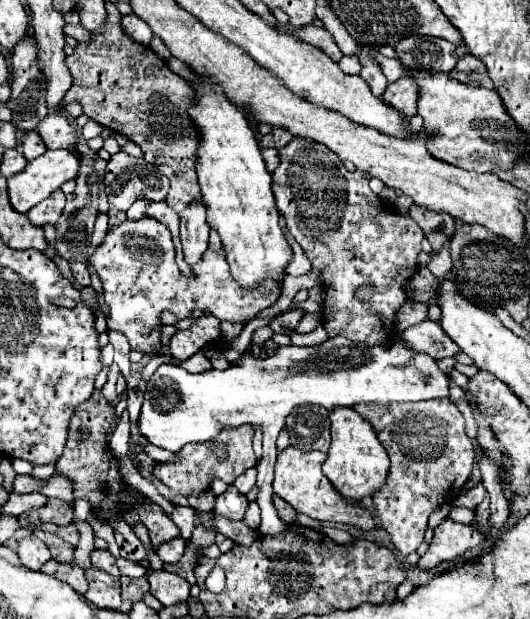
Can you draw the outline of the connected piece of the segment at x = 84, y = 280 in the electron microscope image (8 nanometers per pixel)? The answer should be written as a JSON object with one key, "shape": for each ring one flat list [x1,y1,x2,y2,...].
{"shape":[[73,262,73,264,71,264,71,272,73,272,73,278,75,278,81,286,89,286,89,284,91,284,89,268,87,268,85,262]]}

